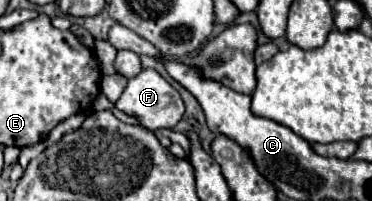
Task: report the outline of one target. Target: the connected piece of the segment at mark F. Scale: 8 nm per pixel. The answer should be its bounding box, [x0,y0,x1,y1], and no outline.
[114,69,184,131]

